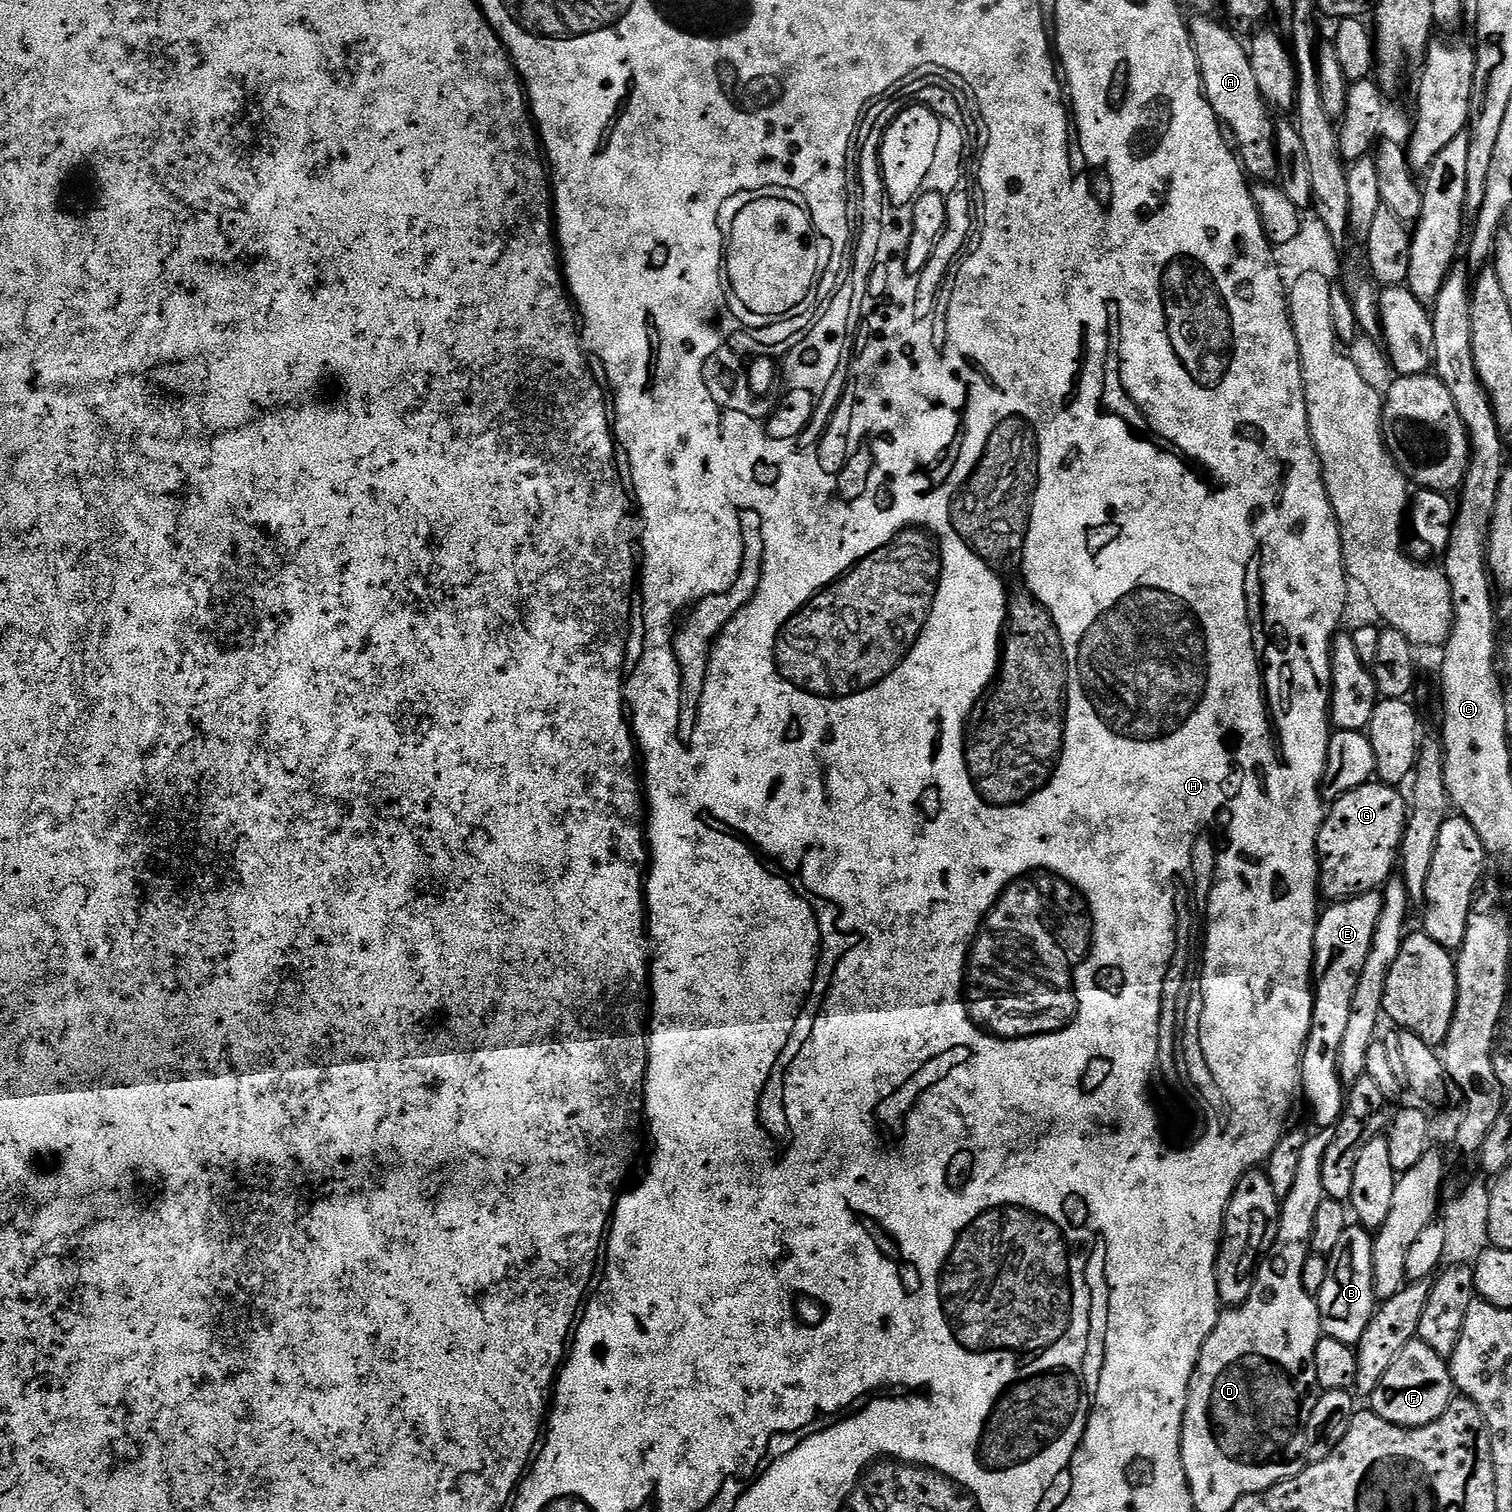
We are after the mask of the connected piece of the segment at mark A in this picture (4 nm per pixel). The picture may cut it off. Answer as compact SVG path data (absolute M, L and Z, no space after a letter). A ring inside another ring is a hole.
M1196 14L1193 17L1188 25L1188 33L1192 36L1194 54L1198 58L1204 93L1214 114L1234 129L1237 139L1234 148L1245 173L1256 182L1279 181L1277 125L1272 120L1270 105L1264 101L1264 95L1258 90L1254 66L1250 66L1245 41L1227 23L1219 19L1211 20L1211 15Z

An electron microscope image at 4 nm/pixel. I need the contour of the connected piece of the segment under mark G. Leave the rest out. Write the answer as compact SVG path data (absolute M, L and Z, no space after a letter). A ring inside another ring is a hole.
M1369 782L1342 794L1331 801L1324 824L1320 827L1316 843L1316 857L1320 859L1320 895L1329 901L1349 900L1367 892L1383 889L1393 877L1400 858L1400 843L1408 821L1409 801L1399 787L1379 782Z

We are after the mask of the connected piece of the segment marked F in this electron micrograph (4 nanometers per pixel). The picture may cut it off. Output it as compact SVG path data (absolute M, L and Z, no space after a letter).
M1415 1338L1402 1347L1390 1368L1370 1393L1371 1411L1377 1412L1386 1422L1403 1428L1421 1428L1446 1414L1454 1399L1454 1385L1449 1361L1434 1354L1426 1342Z

